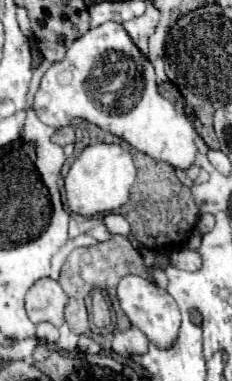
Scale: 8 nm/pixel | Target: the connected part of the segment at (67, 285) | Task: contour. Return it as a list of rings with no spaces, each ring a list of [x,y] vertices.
[[[114,235],[112,239],[98,243],[94,247],[86,247],[86,249],[76,249],[66,263],[62,265],[60,271],[60,279],[58,283],[62,285],[64,293],[68,295],[68,305],[66,305],[66,323],[70,325],[70,329],[76,335],[94,335],[88,329],[88,317],[86,317],[86,309],[84,309],[84,299],[92,289],[106,289],[112,291],[112,299],[116,299],[116,285],[124,275],[140,275],[140,277],[148,277],[148,271],[142,263],[140,253],[132,247],[132,243],[122,237],[122,235]]]

